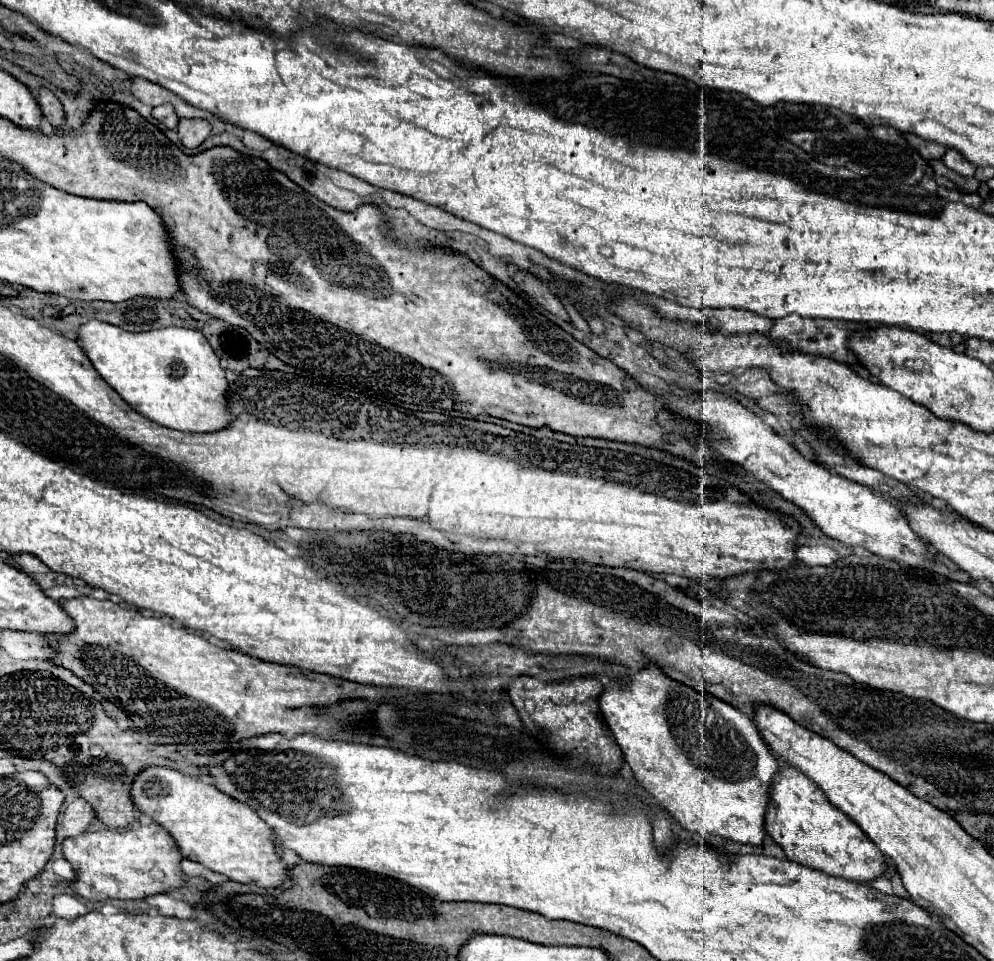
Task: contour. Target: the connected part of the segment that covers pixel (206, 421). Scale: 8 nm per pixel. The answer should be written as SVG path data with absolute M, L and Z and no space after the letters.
M90 320L80 326L78 344L88 354L98 374L138 414L156 424L186 432L216 432L232 422L226 398L228 380L202 332L160 328L136 334L100 320Z

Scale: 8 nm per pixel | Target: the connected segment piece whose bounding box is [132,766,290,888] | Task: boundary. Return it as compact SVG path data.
M150 766L134 780L132 800L144 814L172 834L188 860L200 862L234 882L254 884L258 888L280 888L290 878L290 870L282 864L270 826L252 808L196 776Z

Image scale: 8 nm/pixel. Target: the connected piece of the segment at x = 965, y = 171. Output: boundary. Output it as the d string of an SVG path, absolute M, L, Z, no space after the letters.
M948 150L948 152L944 154L942 162L944 162L950 170L954 170L954 172L966 176L966 178L974 176L974 172L976 172L976 166L974 166L974 164L968 164L968 160L964 160L964 156L960 156L960 152L956 152L956 150Z

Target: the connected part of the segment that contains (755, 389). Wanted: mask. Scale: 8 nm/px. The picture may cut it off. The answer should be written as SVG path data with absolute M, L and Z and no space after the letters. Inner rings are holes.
M746 370L742 374L738 374L730 384L728 388L732 392L738 392L750 400L760 400L762 396L768 396L768 394L776 394L776 392L784 392L780 386L776 386L772 382L772 378L768 376L768 372L764 370Z

